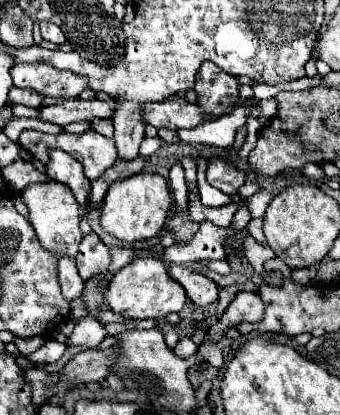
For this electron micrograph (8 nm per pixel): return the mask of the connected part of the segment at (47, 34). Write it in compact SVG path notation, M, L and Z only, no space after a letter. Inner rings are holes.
M42 21L42 23L40 23L40 31L42 31L42 39L44 39L44 41L52 41L52 43L56 43L56 45L62 45L62 43L66 41L64 33L62 33L60 27L54 25L54 23Z

